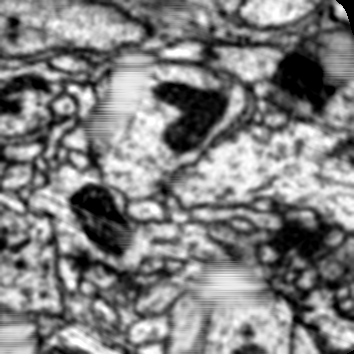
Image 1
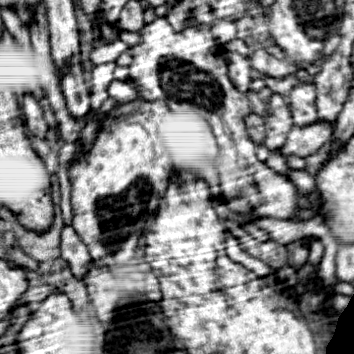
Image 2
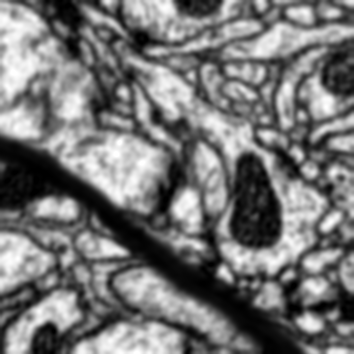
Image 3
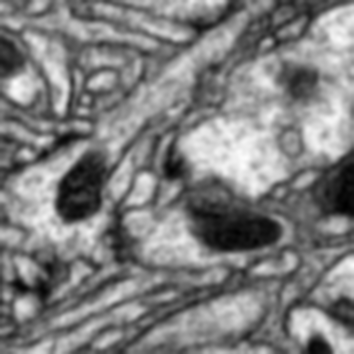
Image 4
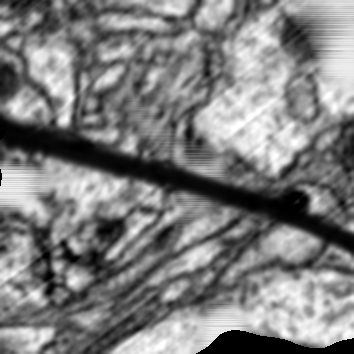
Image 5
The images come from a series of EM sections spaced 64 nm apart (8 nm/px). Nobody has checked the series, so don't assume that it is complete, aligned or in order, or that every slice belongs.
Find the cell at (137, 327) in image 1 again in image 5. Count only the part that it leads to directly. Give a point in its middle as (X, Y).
(125, 47)

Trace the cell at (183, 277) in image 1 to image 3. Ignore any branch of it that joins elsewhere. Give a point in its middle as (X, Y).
(235, 90)

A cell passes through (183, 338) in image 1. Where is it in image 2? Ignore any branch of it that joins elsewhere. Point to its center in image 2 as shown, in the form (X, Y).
(302, 142)

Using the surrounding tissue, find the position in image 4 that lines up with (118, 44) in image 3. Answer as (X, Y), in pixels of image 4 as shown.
(229, 36)

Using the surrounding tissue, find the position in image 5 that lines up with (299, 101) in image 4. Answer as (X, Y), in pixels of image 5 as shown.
(309, 57)

